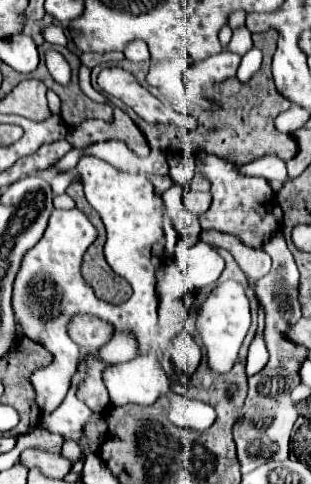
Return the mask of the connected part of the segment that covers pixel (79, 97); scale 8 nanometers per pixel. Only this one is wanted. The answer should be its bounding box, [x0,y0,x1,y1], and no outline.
[32,49,112,127]

